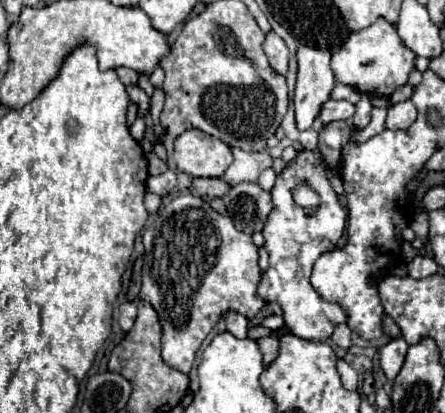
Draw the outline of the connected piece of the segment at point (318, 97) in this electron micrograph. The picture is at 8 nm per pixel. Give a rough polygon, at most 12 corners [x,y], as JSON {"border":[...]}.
{"border":[[302,45],[296,125],[312,127],[334,83],[330,53]]}

